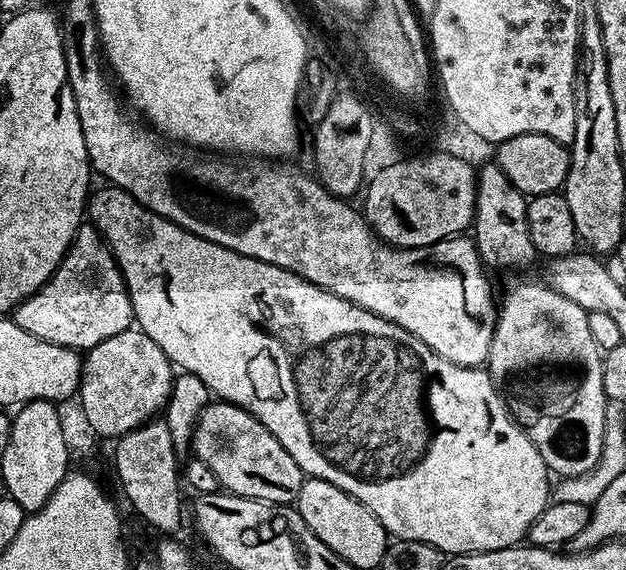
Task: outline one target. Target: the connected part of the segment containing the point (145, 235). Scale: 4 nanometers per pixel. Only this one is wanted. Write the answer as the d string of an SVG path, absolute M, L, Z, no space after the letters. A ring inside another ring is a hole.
M103 186L89 200L89 220L95 229L103 233L103 239L115 255L127 293L131 299L131 314L139 331L149 334L163 353L171 359L176 369L188 372L201 378L208 387L210 395L220 401L236 404L249 410L267 429L289 450L289 458L297 462L304 477L321 478L325 482L333 482L333 486L341 486L345 494L357 498L385 526L392 537L400 540L416 540L429 543L446 554L462 554L464 552L488 552L502 548L514 548L526 537L529 526L541 510L545 510L549 497L553 492L552 481L547 481L549 469L541 458L537 446L528 438L526 432L515 423L507 411L503 397L495 389L491 375L482 367L466 368L460 364L441 358L421 338L409 334L401 326L325 290L321 286L303 280L284 268L273 266L269 262L261 262L257 258L249 258L245 254L237 254L225 246L217 246L171 220L161 218L152 208L137 202L120 188Z

